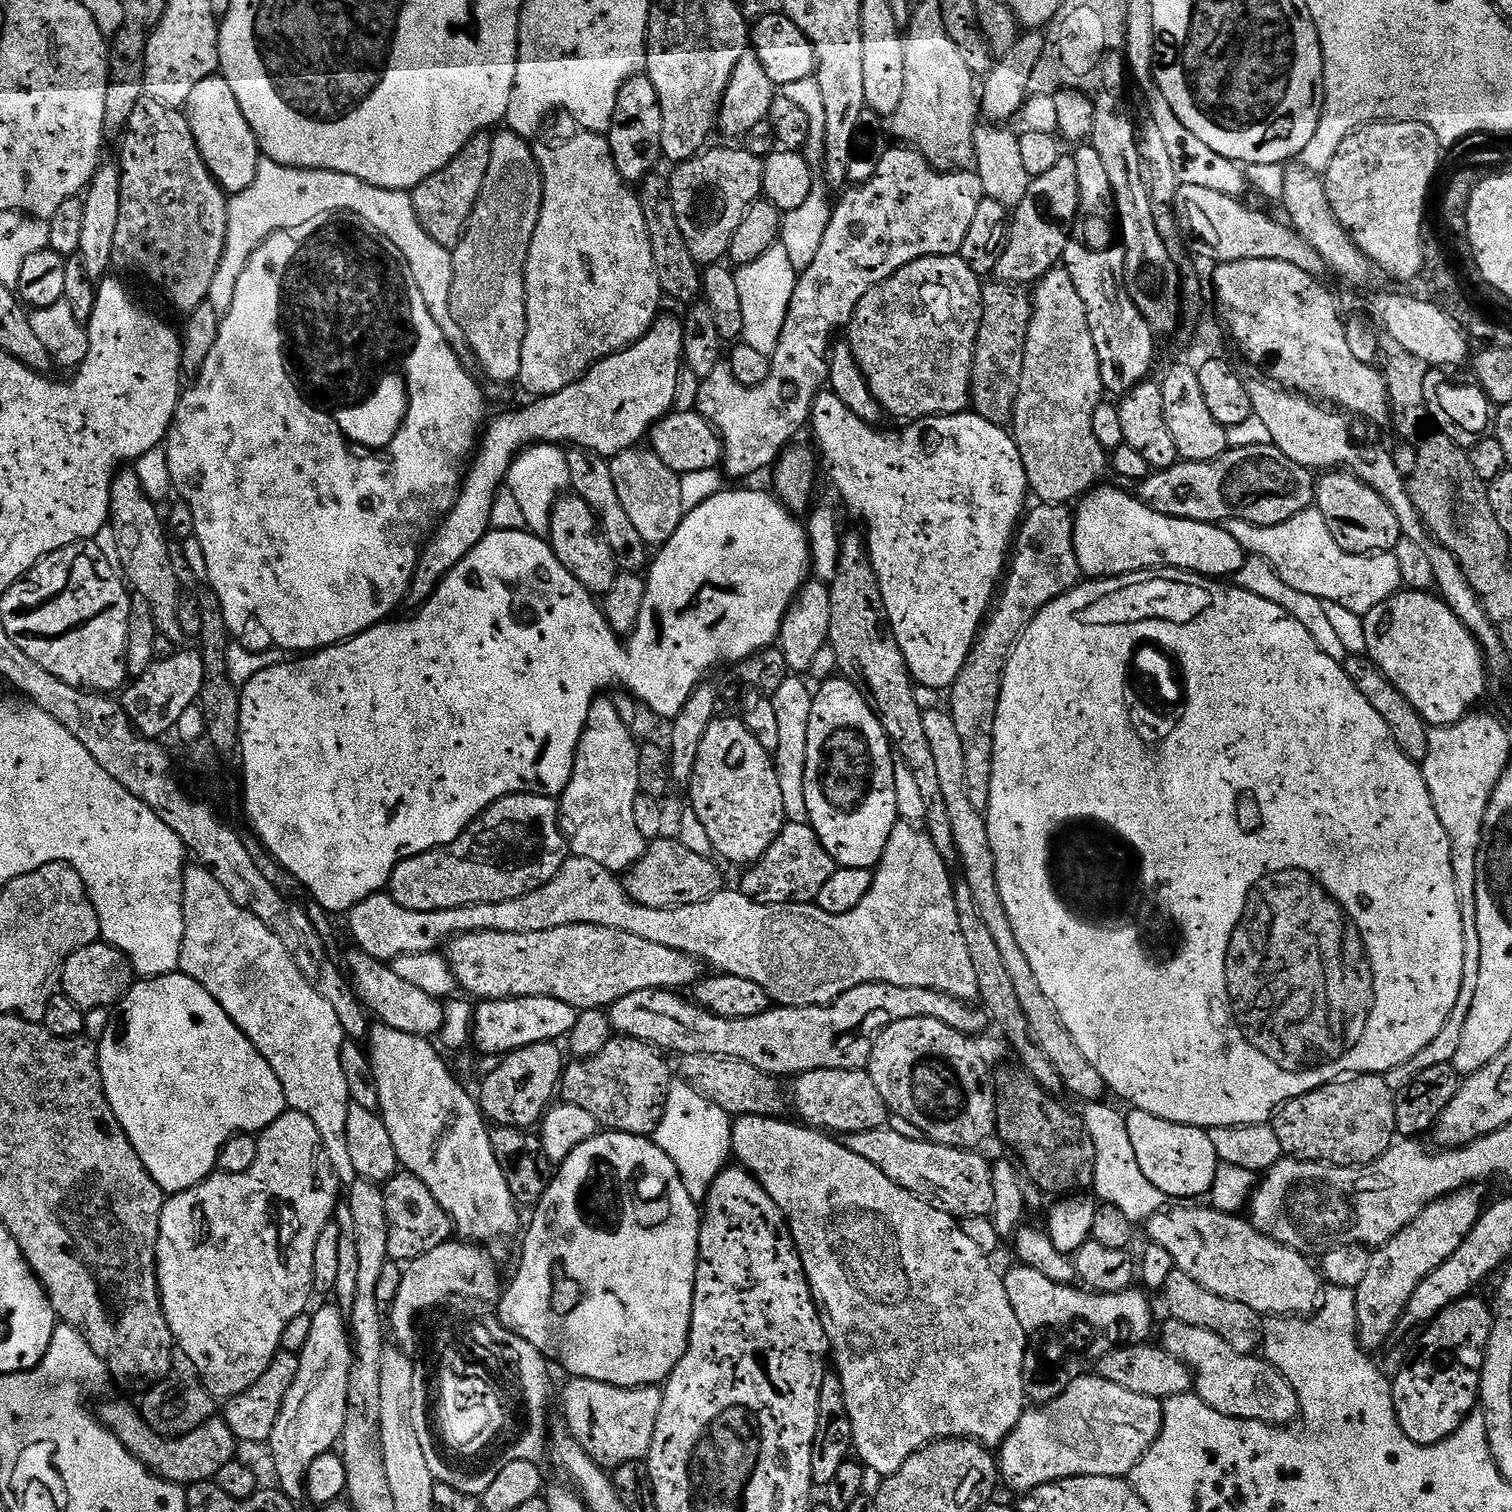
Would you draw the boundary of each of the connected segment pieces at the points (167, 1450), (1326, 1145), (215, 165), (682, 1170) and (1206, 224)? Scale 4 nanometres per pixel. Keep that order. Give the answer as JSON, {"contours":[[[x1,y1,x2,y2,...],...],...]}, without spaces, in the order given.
{"contours":[[[116,1400,113,1404,104,1404,98,1408,98,1416,112,1433,124,1443,126,1450,138,1458,150,1472,181,1486,197,1484,203,1480,215,1481,218,1470,226,1466,226,1462,237,1459,238,1441,234,1430,223,1418,207,1420,202,1426,184,1436,161,1436,144,1421,143,1415,132,1404,124,1400]],[[1356,1074,1351,1078,1341,1078,1335,1084,1327,1084,1321,1088,1316,1088,1313,1092,1307,1092,1304,1096,1299,1096,1288,1101,1274,1117,1274,1127,1278,1134,1278,1142,1282,1142,1284,1156,1293,1160,1318,1160,1321,1164,1336,1164,1339,1168,1362,1168,1365,1164,1372,1164,1382,1154,1386,1154,1397,1139,1396,1131,1396,1093,1386,1086,1384,1076,1380,1074]],[[222,74,202,78,202,82,198,82,190,94,186,115,194,134,194,142,210,174,220,183,225,193,235,194,252,185,262,159,260,143,254,130,250,130,250,122,246,122,246,114,242,114,238,106,238,98,234,98,230,82,226,82]],[[674,1082,670,1086,666,1114,662,1114,662,1122,655,1130,654,1139,666,1158,674,1162,682,1178,682,1186,686,1186,686,1194,690,1194,692,1200,707,1200,710,1186,714,1186,718,1174,729,1167,733,1123,733,1117,726,1110,707,1100,686,1082]],[[1181,184,1176,195,1176,219,1180,222,1183,239,1192,243,1192,248,1204,260,1212,260,1216,264,1226,262,1242,262,1243,260,1277,260,1290,262,1290,266,1298,266,1298,270,1306,270,1306,274,1317,278,1323,277,1326,265,1322,254,1296,233,1296,229,1289,226,1283,219,1275,220,1256,208,1247,208,1243,199,1236,199,1206,187]]]}

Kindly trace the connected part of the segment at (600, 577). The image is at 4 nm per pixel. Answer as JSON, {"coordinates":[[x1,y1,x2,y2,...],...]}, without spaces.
{"coordinates":[[575,494,560,496,553,506,549,526,552,553,558,558,558,562,562,562,562,566,566,566,566,570,570,570,570,574,574,574,578,582,582,582,587,592,608,592,618,575,614,550,610,550,610,542,606,542,596,515,592,513,587,502]]}

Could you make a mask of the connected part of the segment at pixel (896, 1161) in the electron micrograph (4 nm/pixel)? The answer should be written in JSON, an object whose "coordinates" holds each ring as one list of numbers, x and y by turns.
{"coordinates":[[892,1126,849,1132,843,1137,842,1143,854,1150,858,1158,874,1162,874,1166,878,1166,878,1170,882,1170,890,1182,943,1208,954,1218,987,1217,991,1213,994,1206,992,1164,984,1161,979,1151,948,1148,927,1138,914,1141,908,1137,907,1131,895,1132]]}

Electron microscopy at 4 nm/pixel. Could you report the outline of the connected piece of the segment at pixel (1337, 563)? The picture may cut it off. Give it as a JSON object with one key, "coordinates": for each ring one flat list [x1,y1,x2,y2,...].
{"coordinates":[[1315,506,1307,508,1302,514,1294,514,1294,518,1274,526,1258,526,1241,520,1226,520,1222,526,1226,534,1238,538,1245,553,1266,558,1266,562,1274,566,1278,578,1282,578,1282,582,1287,582,1289,586,1294,586,1294,590,1302,590,1302,594,1314,594,1314,598,1322,601,1338,602,1338,606,1346,606,1346,610,1354,610,1354,614,1359,616,1367,616,1370,610,1374,610,1374,606,1378,606,1378,602,1386,602,1386,598,1401,591,1402,573,1398,570,1395,552,1351,556,1346,550,1342,550,1342,546,1338,546,1338,542,1334,542,1334,534,1330,534,1326,518,1322,518,1319,508]]}

